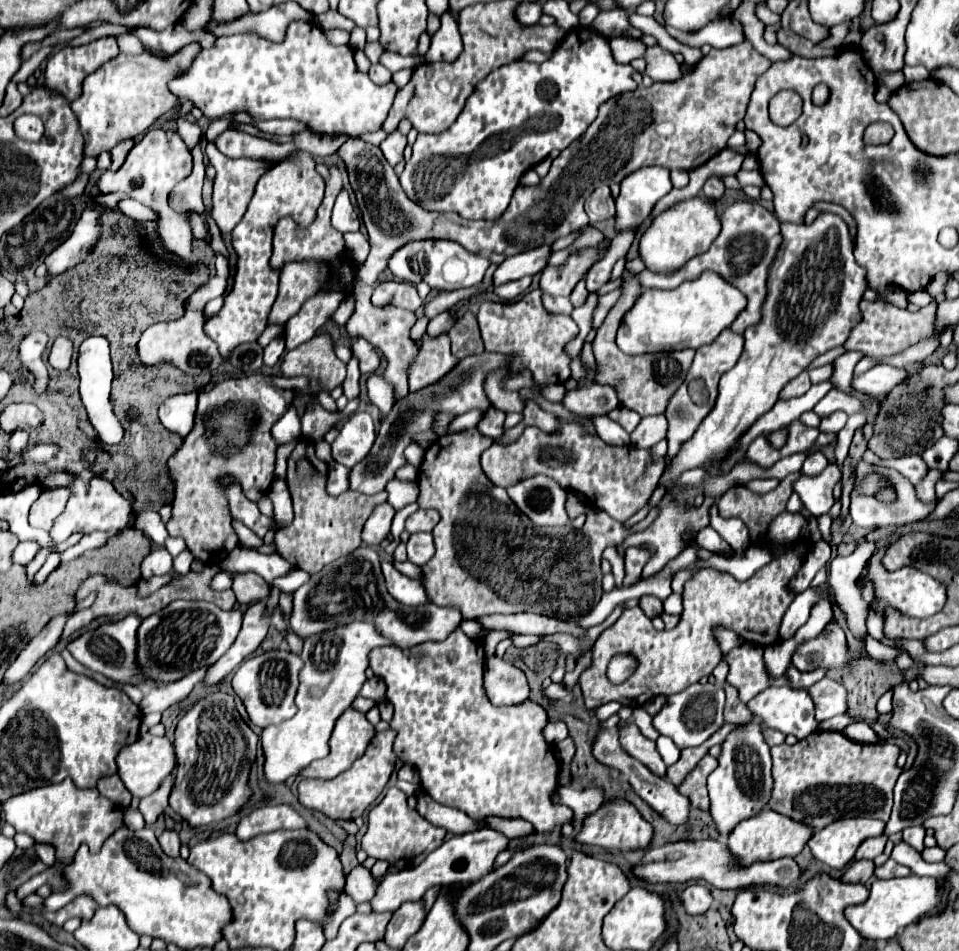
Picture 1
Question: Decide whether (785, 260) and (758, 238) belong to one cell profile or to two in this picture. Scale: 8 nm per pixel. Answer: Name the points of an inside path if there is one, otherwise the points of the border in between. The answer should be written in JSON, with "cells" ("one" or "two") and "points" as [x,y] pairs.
{"cells":"two","points":[[761,309],[768,292],[767,278],[770,263],[773,263],[774,255],[777,255],[778,247],[782,242],[780,223]]}

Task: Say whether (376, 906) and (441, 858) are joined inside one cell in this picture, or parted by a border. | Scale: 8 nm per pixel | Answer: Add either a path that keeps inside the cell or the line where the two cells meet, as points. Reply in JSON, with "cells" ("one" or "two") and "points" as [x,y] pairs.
{"cells":"one","points":[[391,888]]}

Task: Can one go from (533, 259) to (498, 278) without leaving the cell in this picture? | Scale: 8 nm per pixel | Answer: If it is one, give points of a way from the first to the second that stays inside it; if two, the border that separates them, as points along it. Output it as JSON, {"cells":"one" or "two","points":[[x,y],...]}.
{"cells":"one","points":[[515,266]]}

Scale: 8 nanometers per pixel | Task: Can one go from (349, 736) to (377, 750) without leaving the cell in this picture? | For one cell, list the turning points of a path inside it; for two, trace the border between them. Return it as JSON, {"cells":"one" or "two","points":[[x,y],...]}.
{"cells":"two","points":[[303,779],[332,780],[336,778],[345,770],[348,770],[355,763],[355,760],[358,760],[365,753],[366,747],[371,743],[376,733]]}

